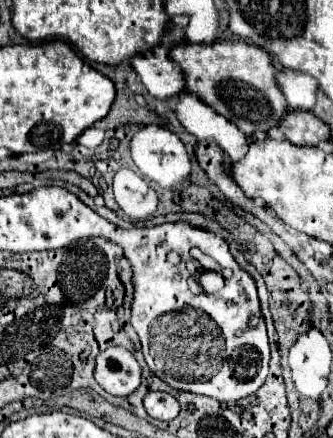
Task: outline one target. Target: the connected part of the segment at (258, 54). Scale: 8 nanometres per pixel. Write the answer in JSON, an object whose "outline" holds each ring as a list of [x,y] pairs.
{"outline":[[[217,40],[213,44],[177,44],[171,48],[169,58],[181,66],[185,88],[189,94],[201,98],[217,114],[233,122],[243,134],[267,132],[277,126],[281,116],[289,110],[277,82],[275,66],[265,50],[245,40]]]}

